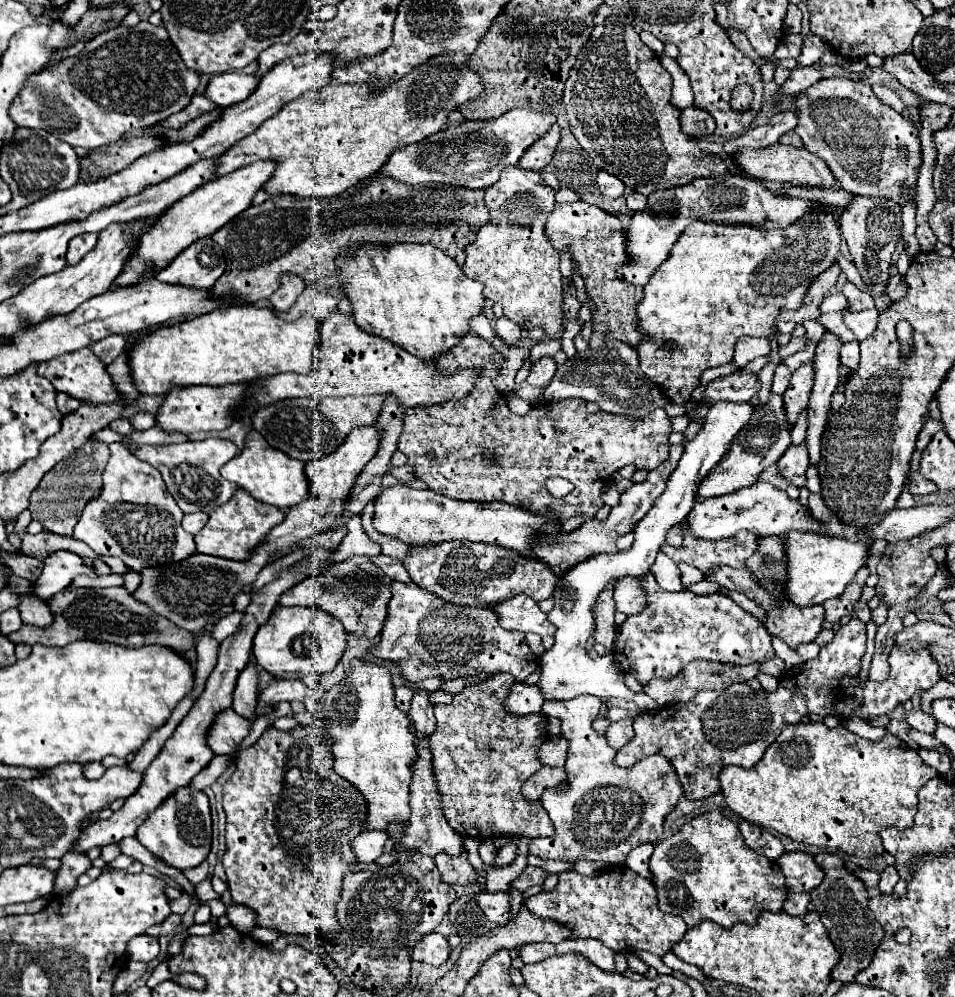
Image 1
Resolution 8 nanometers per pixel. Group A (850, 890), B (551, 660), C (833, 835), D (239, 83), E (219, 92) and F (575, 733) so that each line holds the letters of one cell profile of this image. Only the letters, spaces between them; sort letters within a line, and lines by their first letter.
A
B
C
D E
F

